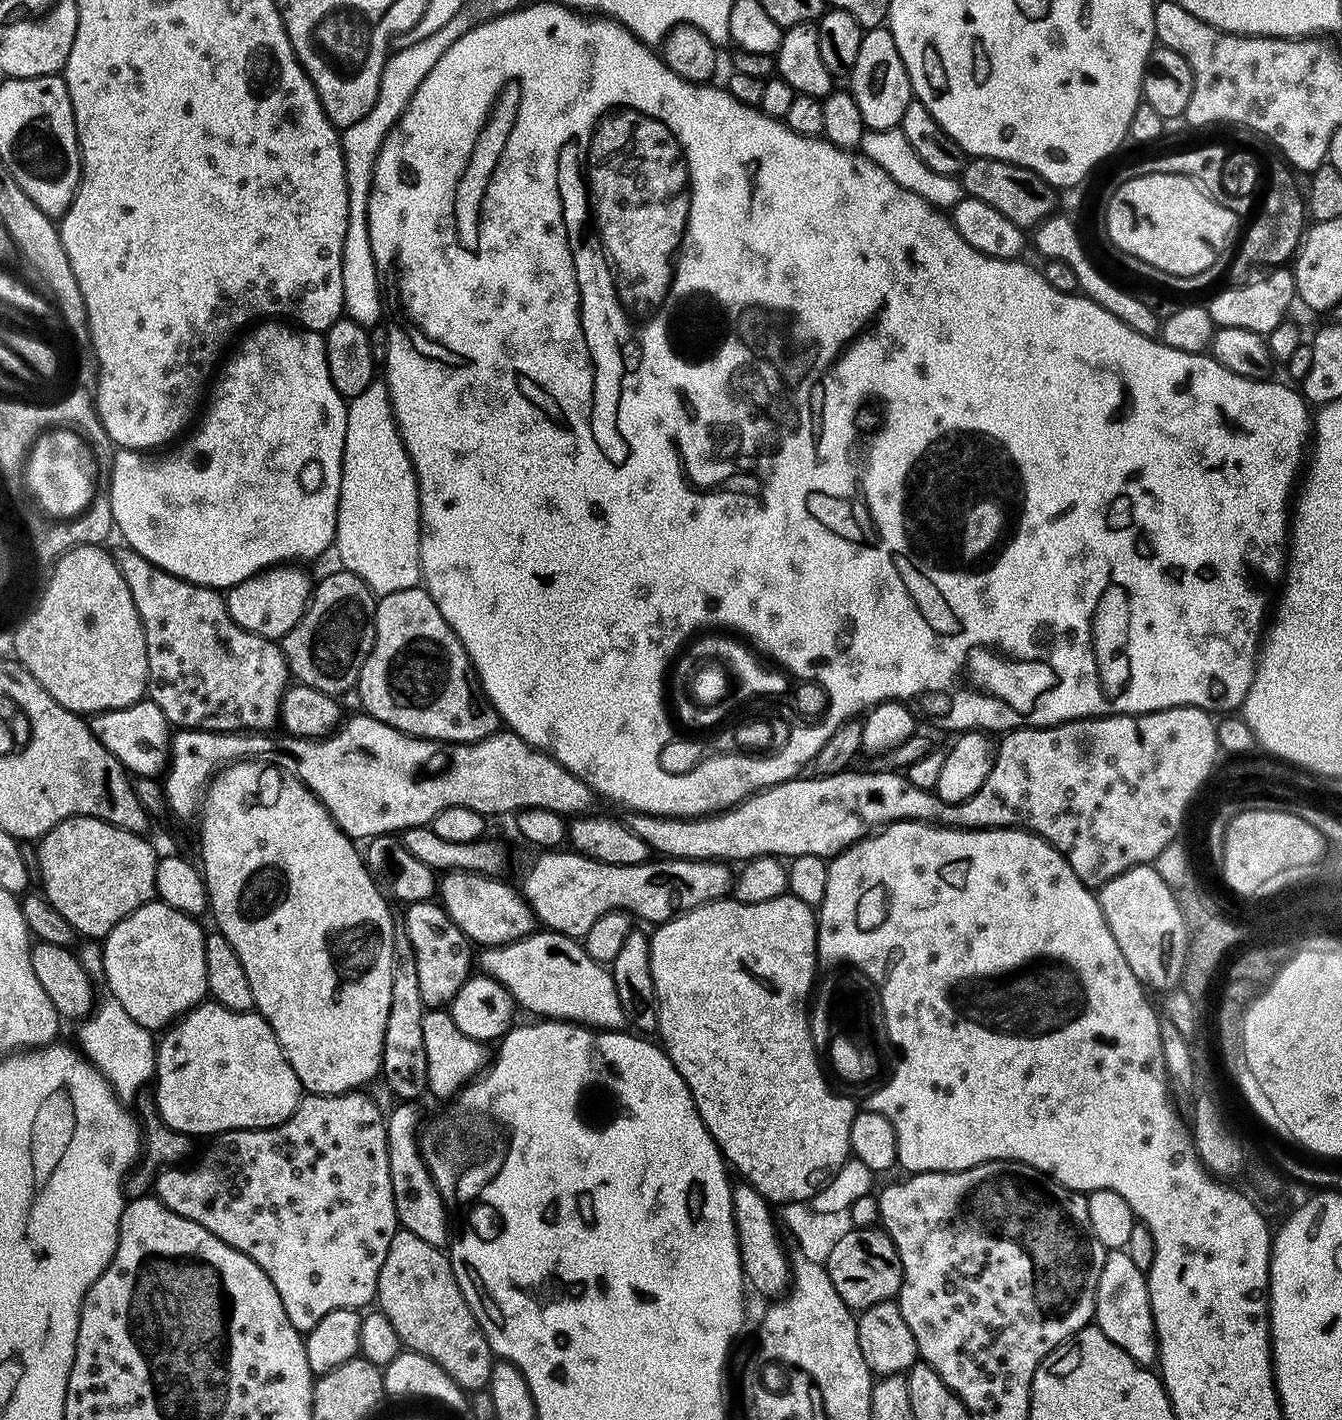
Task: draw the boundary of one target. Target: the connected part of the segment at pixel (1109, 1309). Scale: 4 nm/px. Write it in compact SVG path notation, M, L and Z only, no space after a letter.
M1112 1250L1105 1255L1102 1278L1098 1278L1094 1324L1106 1338L1110 1338L1110 1342L1114 1342L1114 1346L1122 1346L1134 1362L1145 1366L1157 1363L1156 1323L1148 1297L1148 1278L1123 1250Z

